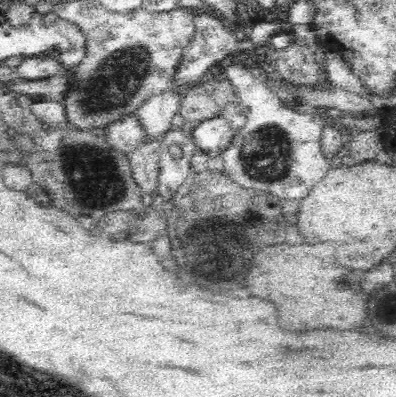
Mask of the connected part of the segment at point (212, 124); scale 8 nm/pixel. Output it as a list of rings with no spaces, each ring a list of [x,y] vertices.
[[[219,115],[198,123],[191,139],[198,148],[198,152],[216,156],[231,146],[231,142],[237,134],[238,131],[231,128],[227,119]]]

